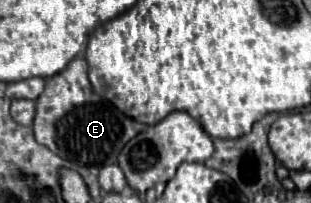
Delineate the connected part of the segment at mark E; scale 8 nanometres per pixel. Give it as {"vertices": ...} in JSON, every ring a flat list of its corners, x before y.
{"vertices":[[81,56,73,58,63,72,47,78,45,90,37,98,35,104,37,104,37,114,35,114,35,120,33,120,33,130,35,130,37,142,47,146,51,152,55,152,57,156,71,162,77,168,89,168,91,166,91,168,99,170,101,166,117,164,117,156,119,156,121,148,143,130,141,122,125,116,111,102,107,102,105,98,101,98,99,94,93,92,91,82,87,78,87,62]]}

